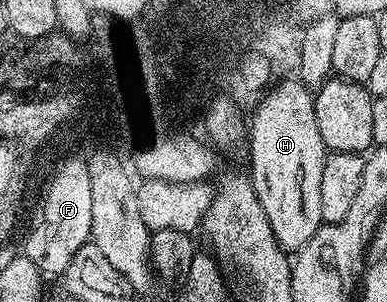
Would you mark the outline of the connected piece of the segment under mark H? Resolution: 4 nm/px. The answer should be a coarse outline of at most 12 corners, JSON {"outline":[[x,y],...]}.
{"outline":[[281,79],[247,129],[247,176],[274,241],[323,223],[327,150],[310,86]]}

